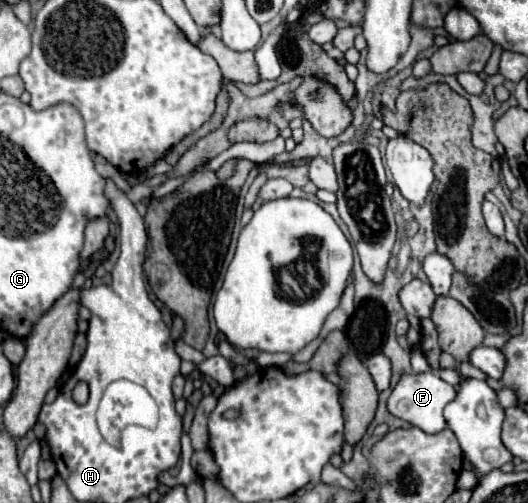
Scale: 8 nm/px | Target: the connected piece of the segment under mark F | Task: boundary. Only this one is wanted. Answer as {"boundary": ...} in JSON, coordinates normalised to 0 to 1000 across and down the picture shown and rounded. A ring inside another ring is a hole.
{"boundary":[[[818,740],[761,744],[761,755],[754,759],[754,767],[742,775],[742,787],[735,791],[735,815],[746,827],[799,851],[807,863],[830,863],[837,855],[845,855],[845,847],[848,847],[841,827],[837,827],[837,815],[860,791],[864,791],[860,767],[852,767],[848,759],[841,759],[837,751],[830,751]]]}

